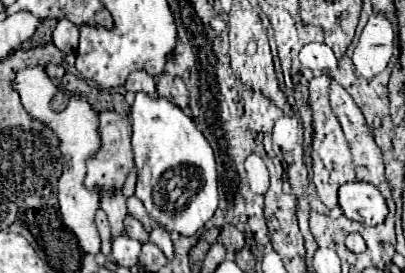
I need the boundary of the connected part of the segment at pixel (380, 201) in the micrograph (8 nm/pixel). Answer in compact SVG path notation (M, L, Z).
M362 181L344 183L338 191L338 203L348 219L362 225L378 225L388 215L382 193L374 185Z

